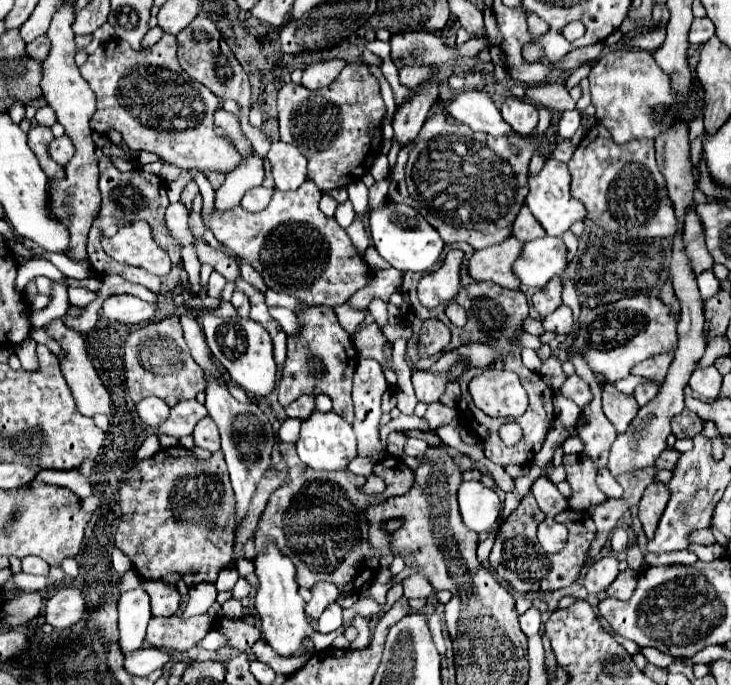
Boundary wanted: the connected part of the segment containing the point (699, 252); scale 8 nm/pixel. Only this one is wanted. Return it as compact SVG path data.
M691 207L691 213L687 213L687 229L683 233L683 243L685 243L685 249L687 249L687 257L691 259L697 275L701 271L713 267L711 255L707 253L707 247L705 247L705 241L703 241L703 229L699 225L699 219L695 217L695 207Z

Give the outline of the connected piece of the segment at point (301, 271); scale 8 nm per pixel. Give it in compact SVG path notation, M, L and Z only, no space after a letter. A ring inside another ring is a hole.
M307 179L295 191L287 191L287 193L275 191L269 207L259 213L249 213L241 205L229 209L229 211L223 211L223 213L213 209L211 215L207 219L203 219L203 225L205 225L205 229L209 229L215 235L217 241L221 241L227 249L231 249L231 253L235 257L247 257L247 261L251 261L251 265L261 273L261 277L265 279L269 289L273 289L277 293L287 293L287 295L299 297L299 299L307 301L309 305L335 307L335 305L345 303L355 291L359 291L363 285L367 285L371 279L371 273L369 273L367 263L357 255L355 247L351 245L351 239L345 233L345 229L339 227L333 217L325 217L321 213L319 199L321 199L321 191L317 189L317 185L311 179Z

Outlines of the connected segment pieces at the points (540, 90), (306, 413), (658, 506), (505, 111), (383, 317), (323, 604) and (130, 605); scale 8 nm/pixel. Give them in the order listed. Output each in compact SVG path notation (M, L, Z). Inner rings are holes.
M547 83L547 85L539 85L539 87L529 87L525 91L527 99L543 105L551 111L567 111L567 109L575 109L575 101L571 99L569 91L565 89L565 85L561 83Z
M301 395L291 405L287 405L287 417L291 417L291 419L305 421L311 417L313 411L315 411L315 397L313 395Z
M663 483L647 485L641 501L639 501L639 519L643 523L643 531L649 537L655 535L659 517L667 505L667 487Z
M505 99L501 107L501 115L513 127L513 131L521 135L531 135L539 121L537 107L523 99Z
M373 299L369 305L369 311L371 311L371 315L379 327L387 325L387 303L383 303L381 299Z
M315 583L311 587L311 601L307 601L307 615L311 619L317 619L327 609L327 605L335 603L337 595L339 593L333 583Z
M143 587L121 593L119 599L119 645L123 653L141 649L145 629L151 619L149 595Z

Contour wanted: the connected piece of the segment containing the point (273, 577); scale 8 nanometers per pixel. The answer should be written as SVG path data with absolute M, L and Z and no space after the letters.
M267 547L263 553L255 557L255 573L259 577L259 591L255 595L255 609L261 619L261 631L265 641L273 647L273 651L281 657L297 655L303 649L303 641L313 635L313 627L305 615L305 601L299 595L299 587L295 583L295 565L289 557L283 557L279 549Z

